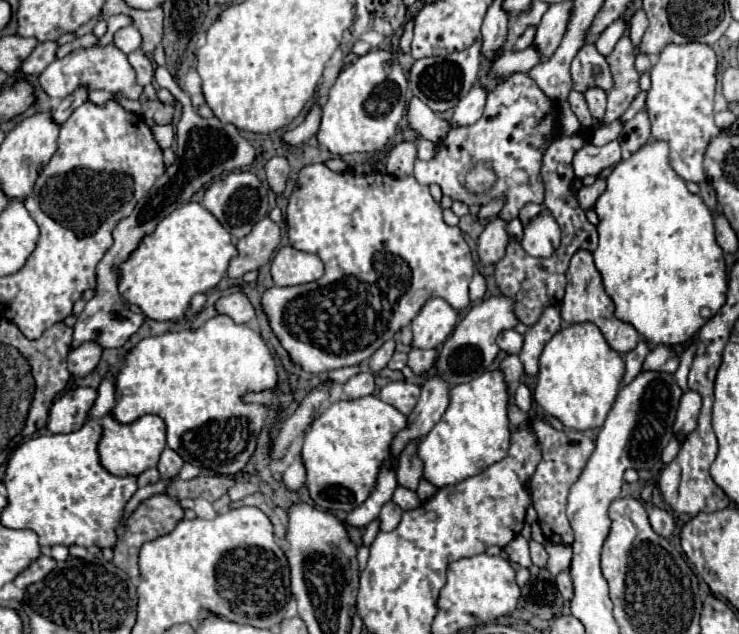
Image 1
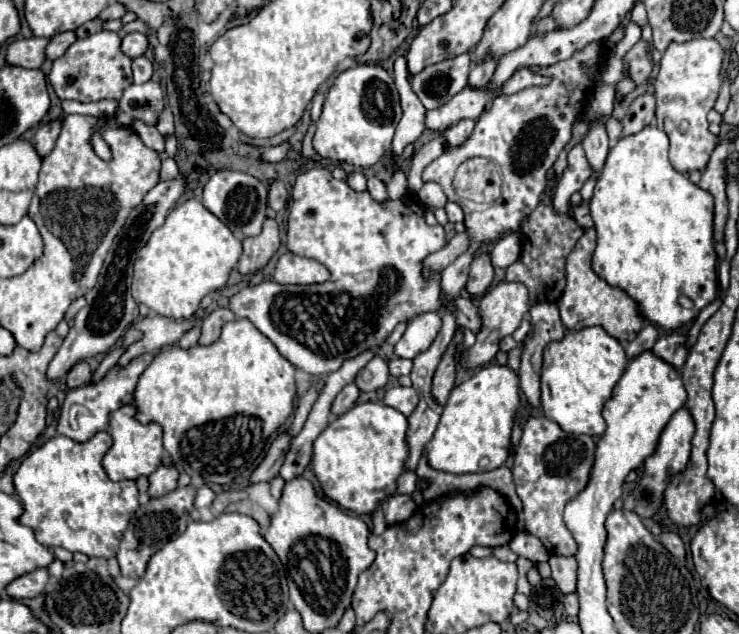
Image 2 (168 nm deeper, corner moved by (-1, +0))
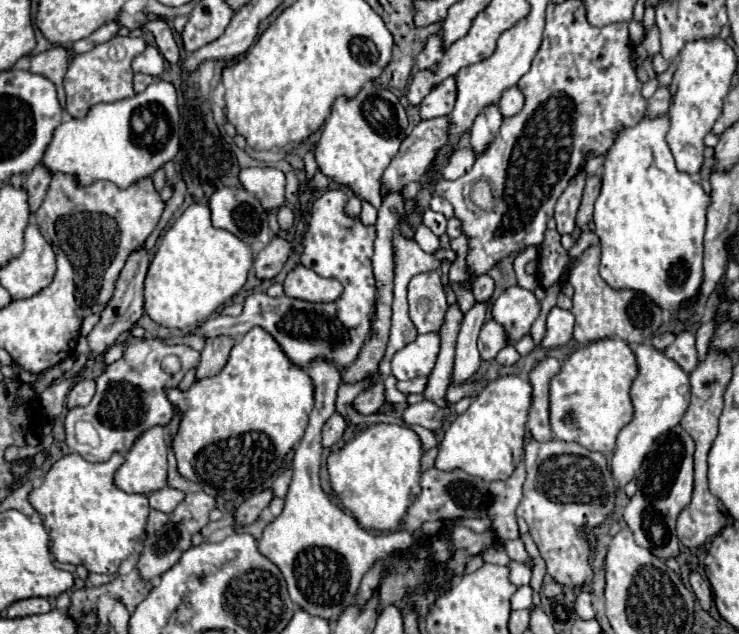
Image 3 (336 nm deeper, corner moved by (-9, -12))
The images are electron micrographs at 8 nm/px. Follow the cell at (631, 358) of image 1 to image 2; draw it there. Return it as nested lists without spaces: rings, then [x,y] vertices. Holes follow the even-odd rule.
[[[652,324],[644,326],[644,328],[640,330],[640,334],[636,336],[636,340],[632,340],[630,346],[626,348],[626,356],[628,356],[628,360],[632,360],[632,356],[638,356],[640,352],[652,350],[654,342],[658,340],[658,334],[660,334],[660,332],[658,332],[656,326],[652,326]]]

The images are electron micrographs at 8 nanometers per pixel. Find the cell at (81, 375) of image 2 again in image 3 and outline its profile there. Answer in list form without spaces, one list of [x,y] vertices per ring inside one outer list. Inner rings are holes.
[[[78,380],[72,390],[68,392],[68,408],[76,408],[76,406],[86,406],[90,404],[92,396],[96,392],[96,384],[94,380]]]

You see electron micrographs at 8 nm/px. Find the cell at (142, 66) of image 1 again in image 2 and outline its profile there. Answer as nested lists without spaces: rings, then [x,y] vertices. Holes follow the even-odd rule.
[[[138,56],[132,60],[132,72],[134,72],[134,82],[144,84],[152,78],[152,62],[146,56]]]

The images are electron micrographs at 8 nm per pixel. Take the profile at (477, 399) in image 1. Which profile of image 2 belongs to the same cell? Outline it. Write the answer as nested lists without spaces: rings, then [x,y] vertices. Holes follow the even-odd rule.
[[[490,364],[480,368],[472,378],[458,384],[444,406],[440,424],[426,444],[426,458],[434,470],[466,474],[488,472],[502,466],[510,452],[510,432],[514,414],[520,406],[518,374],[508,366]]]

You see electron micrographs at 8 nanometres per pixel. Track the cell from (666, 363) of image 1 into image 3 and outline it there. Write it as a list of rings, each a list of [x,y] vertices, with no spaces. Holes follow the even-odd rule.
[[[680,332],[674,340],[672,346],[664,350],[668,358],[672,358],[684,372],[692,372],[698,366],[696,358],[696,346],[694,346],[694,336],[690,332]]]

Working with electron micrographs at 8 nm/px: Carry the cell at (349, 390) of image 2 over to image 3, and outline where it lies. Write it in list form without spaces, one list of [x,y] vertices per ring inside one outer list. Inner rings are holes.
[[[332,414],[322,426],[322,448],[332,448],[336,442],[340,442],[344,428],[346,428],[346,420],[340,414]]]

